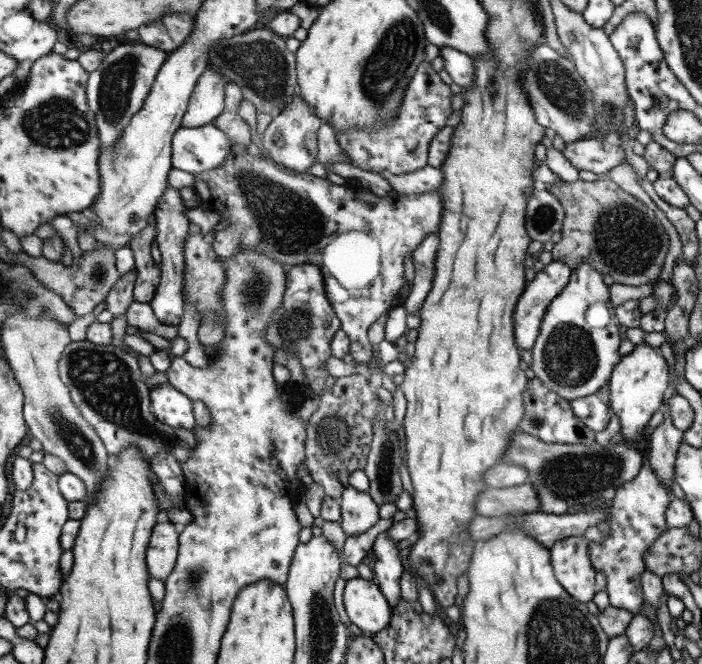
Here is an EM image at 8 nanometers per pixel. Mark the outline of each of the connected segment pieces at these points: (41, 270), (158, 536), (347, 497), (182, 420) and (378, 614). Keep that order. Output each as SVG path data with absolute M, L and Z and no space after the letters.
M98 241L100 249L97 251L84 251L80 260L75 260L68 268L60 262L55 264L46 256L34 257L22 251L16 258L22 258L22 262L30 262L37 277L43 280L50 290L61 294L65 301L76 310L77 316L92 314L102 302L107 302L109 294L116 286L121 285L120 280L124 274L120 273L117 252L120 249L112 248L111 245Z
M172 521L160 522L149 548L149 568L154 578L168 580L181 556L181 531Z
M350 486L340 499L343 506L341 524L348 536L364 534L381 521L380 505L370 493Z
M164 384L154 387L151 398L156 416L164 423L188 430L197 428L195 402L188 394L180 392L172 384Z
M361 576L350 579L344 604L353 624L363 631L381 633L393 622L394 607L376 580Z

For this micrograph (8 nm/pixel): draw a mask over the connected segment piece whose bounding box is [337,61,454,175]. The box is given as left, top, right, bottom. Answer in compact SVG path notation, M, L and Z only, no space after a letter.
M425 61L418 69L417 75L414 78L414 84L409 86L408 93L406 93L405 101L401 106L401 113L393 125L384 125L381 131L374 131L374 134L368 129L352 130L350 134L340 134L338 131L338 139L340 145L349 154L349 158L353 160L353 165L370 172L379 172L380 175L385 171L392 171L394 174L406 174L409 172L416 172L420 168L429 165L430 149L433 142L438 138L438 134L442 134L441 130L445 129L449 124L449 118L454 112L454 92L452 88L442 81L440 72L434 70L431 62Z

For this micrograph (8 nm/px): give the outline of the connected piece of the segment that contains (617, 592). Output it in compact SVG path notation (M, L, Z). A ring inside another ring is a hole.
M646 461L639 474L630 480L614 494L612 506L609 506L609 518L606 522L612 529L612 535L605 537L604 542L592 541L592 552L589 553L594 567L606 574L606 592L609 596L610 607L618 607L629 610L632 616L642 614L642 586L640 575L647 570L643 554L649 546L657 540L666 529L666 509L672 498L672 492L668 493L666 485L662 485L662 479L654 475L652 466Z

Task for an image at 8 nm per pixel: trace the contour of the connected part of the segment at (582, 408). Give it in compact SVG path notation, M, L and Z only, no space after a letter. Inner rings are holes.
M592 394L570 402L573 414L594 432L600 432L610 422L610 408L600 400L599 394Z

